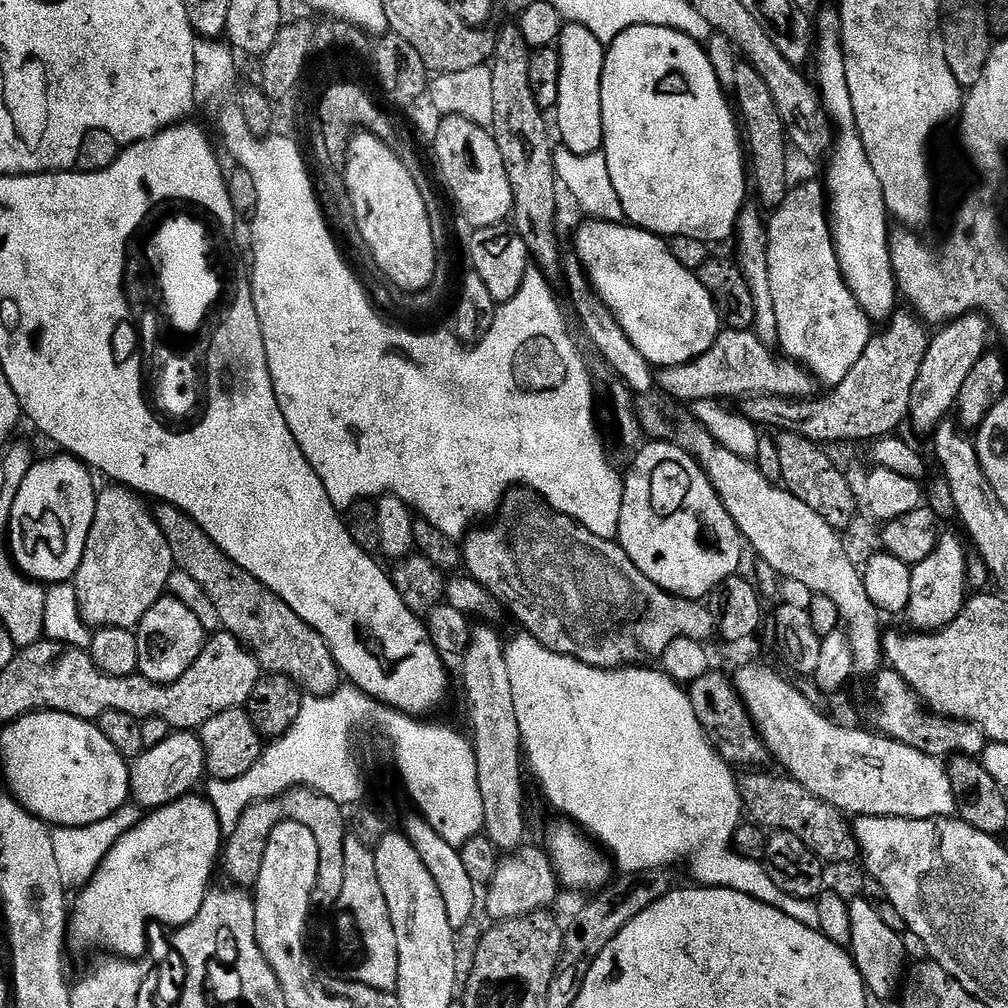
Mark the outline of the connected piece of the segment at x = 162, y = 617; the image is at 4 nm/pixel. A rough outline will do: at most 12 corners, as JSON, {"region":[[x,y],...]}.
{"region":[[171,594],[135,629],[138,672],[173,684],[206,643],[202,622]]}

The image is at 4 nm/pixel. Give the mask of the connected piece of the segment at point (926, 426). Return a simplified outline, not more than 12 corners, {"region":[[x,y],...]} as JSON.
{"region":[[955,317],[931,337],[909,421],[935,429],[989,347],[990,320]]}

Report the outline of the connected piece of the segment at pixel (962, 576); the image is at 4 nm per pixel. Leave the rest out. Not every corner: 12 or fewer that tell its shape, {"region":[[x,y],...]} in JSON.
{"region":[[948,532],[911,565],[906,619],[925,632],[964,608],[969,553]]}

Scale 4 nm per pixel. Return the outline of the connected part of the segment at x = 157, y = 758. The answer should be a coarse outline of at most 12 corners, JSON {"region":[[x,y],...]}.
{"region":[[176,730],[131,761],[127,791],[164,808],[205,775],[204,747]]}

